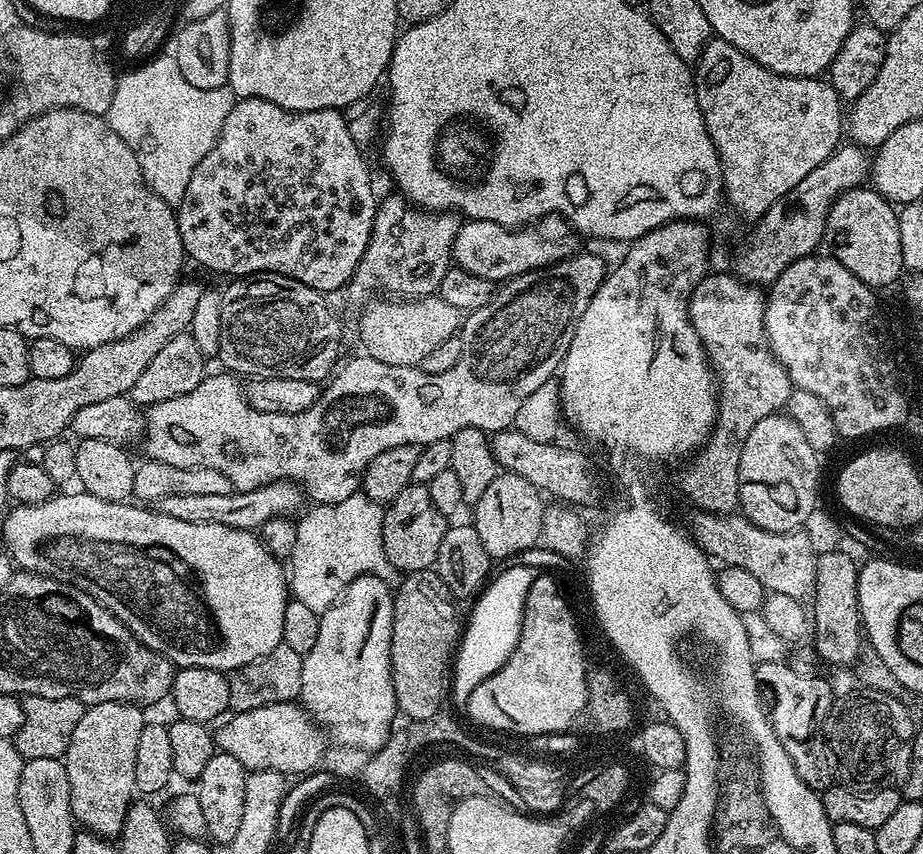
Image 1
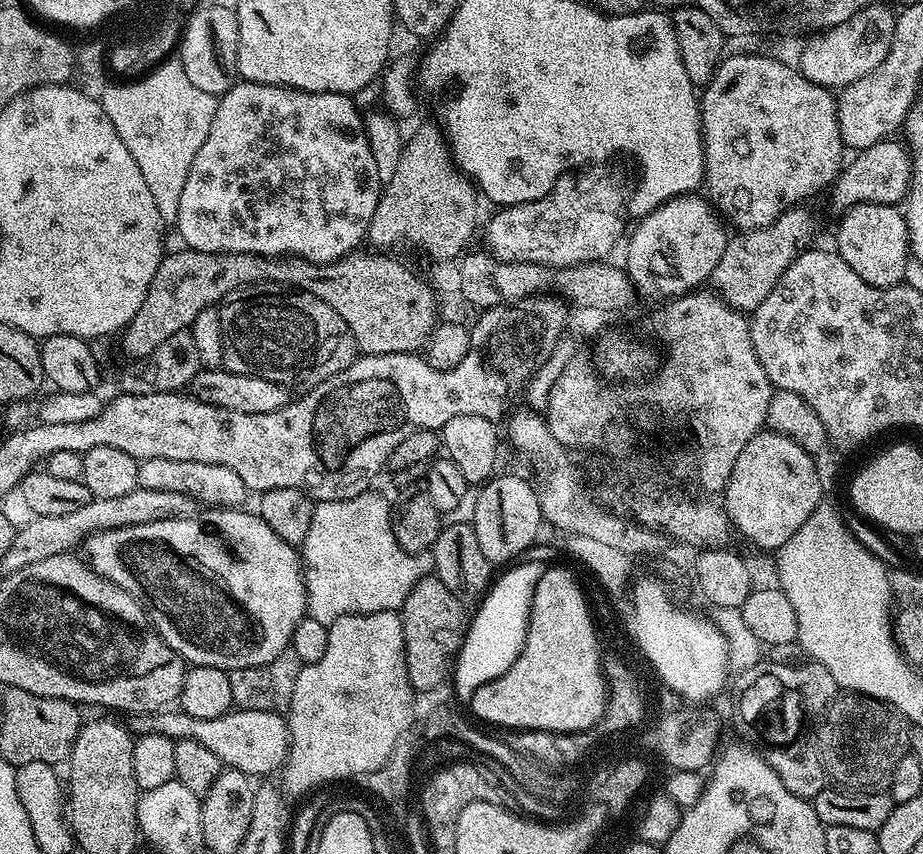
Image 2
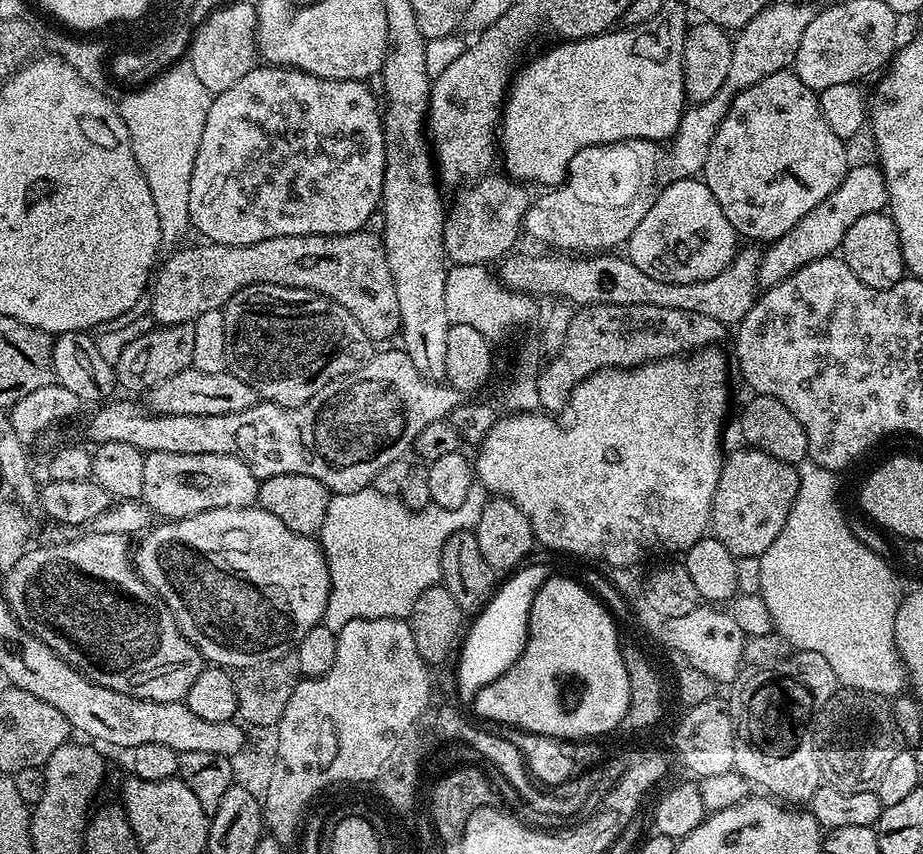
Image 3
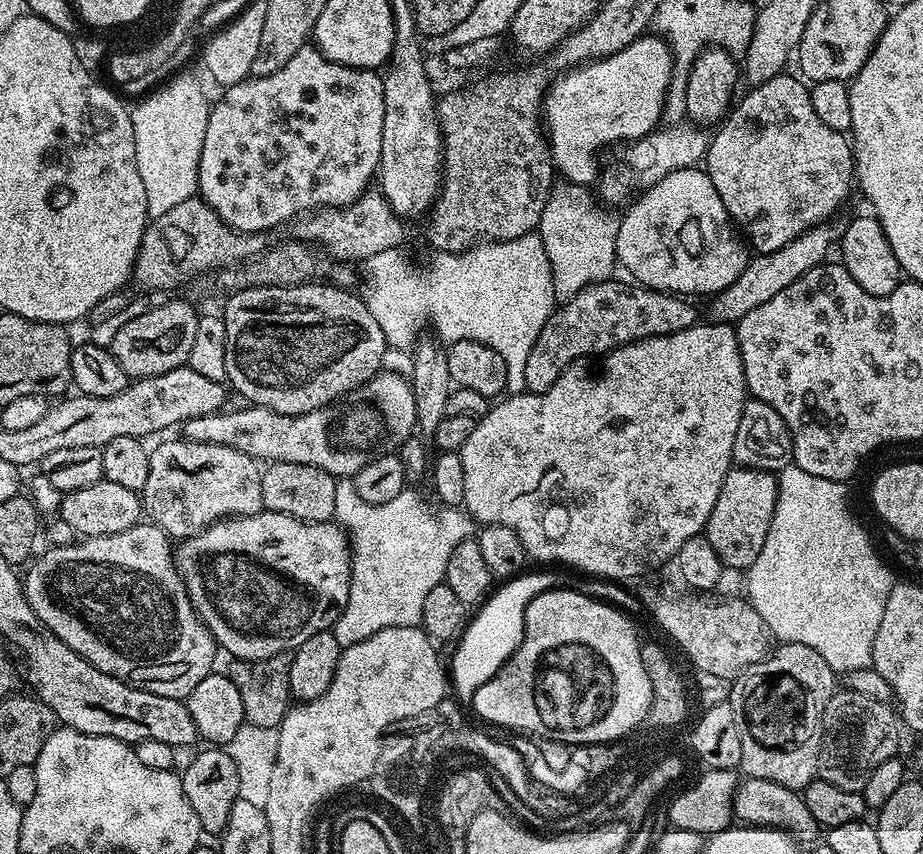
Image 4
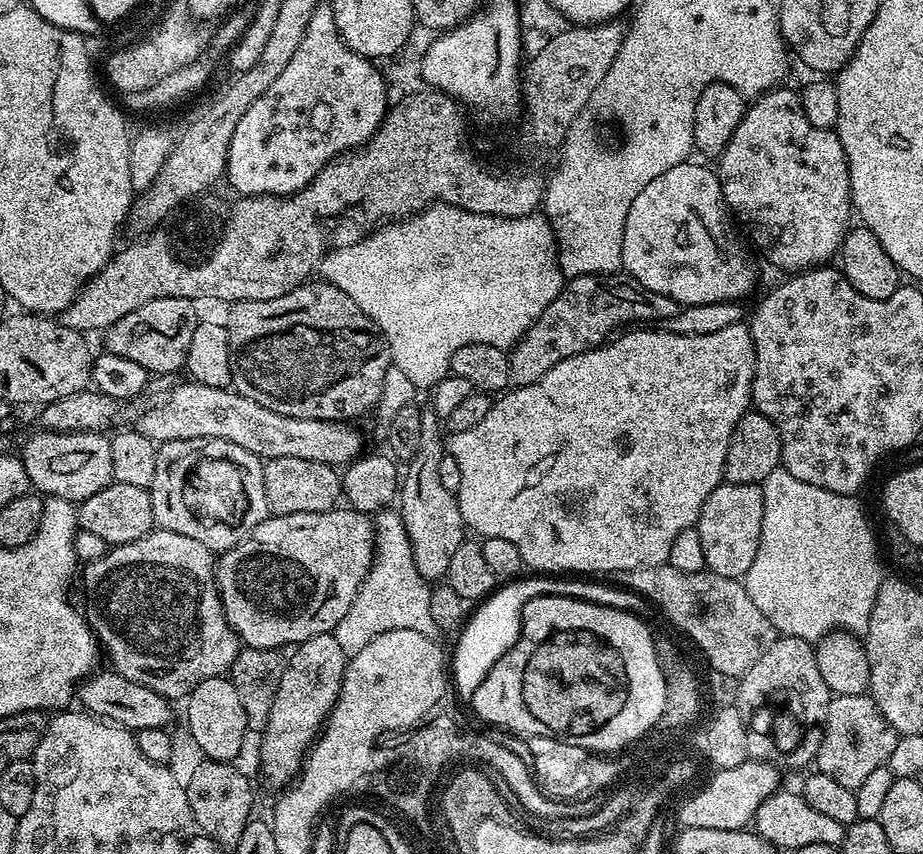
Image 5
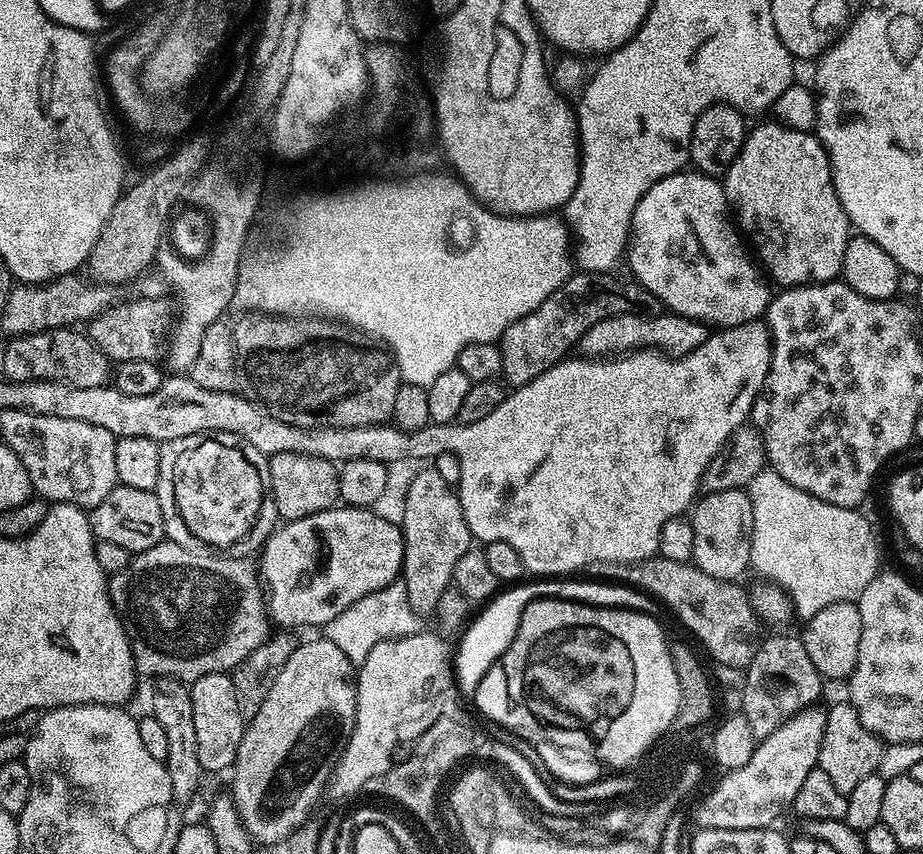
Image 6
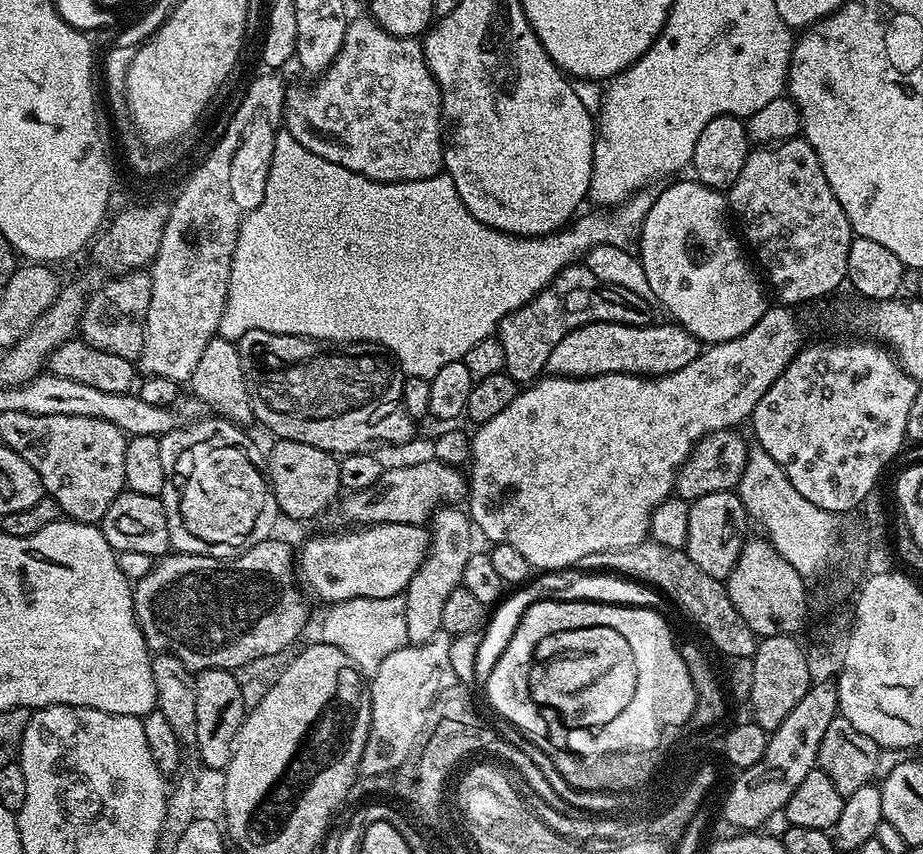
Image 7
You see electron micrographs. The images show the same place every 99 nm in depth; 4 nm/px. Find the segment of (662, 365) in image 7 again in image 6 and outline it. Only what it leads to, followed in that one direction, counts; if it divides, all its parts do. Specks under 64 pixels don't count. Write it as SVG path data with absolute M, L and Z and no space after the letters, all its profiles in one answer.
M667 310L661 316L639 316L627 312L607 316L602 318L602 322L594 322L594 326L582 334L578 348L588 358L611 358L637 350L655 350L663 352L669 358L675 358L698 350L708 335L710 328L703 320L691 320Z

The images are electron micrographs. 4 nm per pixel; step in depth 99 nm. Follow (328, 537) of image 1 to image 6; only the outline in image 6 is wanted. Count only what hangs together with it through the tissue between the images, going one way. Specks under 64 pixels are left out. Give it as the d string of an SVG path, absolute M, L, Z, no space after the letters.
M403 582L388 584L382 590L366 594L358 598L338 618L334 618L329 624L325 624L322 629L323 639L334 642L346 658L350 658L353 666L359 666L366 662L366 654L378 646L378 642L383 640L393 640L403 636L414 636L421 631L421 613L415 612L410 606L410 598L406 596L406 586Z

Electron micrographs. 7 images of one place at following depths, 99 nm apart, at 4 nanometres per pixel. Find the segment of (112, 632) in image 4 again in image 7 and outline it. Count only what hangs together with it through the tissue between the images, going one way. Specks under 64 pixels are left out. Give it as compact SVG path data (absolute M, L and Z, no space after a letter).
M269 538L258 542L250 550L246 550L242 555L234 556L230 560L219 560L213 556L190 556L187 554L168 554L163 558L157 559L146 576L135 581L132 590L136 621L142 630L144 640L148 644L149 652L174 655L185 664L189 671L195 674L207 668L235 670L246 662L254 662L254 658L263 658L265 654L278 654L278 650L286 650L293 647L297 643L295 640L299 638L300 631L308 624L309 601L306 599L305 593L298 587L298 580L294 575L294 548L276 539Z

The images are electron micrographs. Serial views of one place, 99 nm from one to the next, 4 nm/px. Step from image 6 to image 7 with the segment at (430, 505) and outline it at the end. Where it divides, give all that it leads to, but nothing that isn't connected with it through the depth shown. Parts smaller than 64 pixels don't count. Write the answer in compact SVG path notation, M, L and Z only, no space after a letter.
M441 506L432 513L428 556L402 593L406 602L408 644L430 642L442 630L442 610L446 607L446 598L461 587L466 562L470 562L474 551L472 532L474 536L469 513L465 509L463 512L460 506Z

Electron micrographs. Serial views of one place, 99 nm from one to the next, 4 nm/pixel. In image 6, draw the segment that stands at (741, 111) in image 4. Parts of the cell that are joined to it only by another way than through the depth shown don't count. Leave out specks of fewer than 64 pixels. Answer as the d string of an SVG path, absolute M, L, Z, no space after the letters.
M771 122L772 124L760 124L756 129L749 131L744 137L744 145L740 147L740 153L734 158L734 162L724 173L722 183L724 185L724 197L728 200L728 206L731 215L738 223L744 227L743 235L752 239L751 247L756 247L755 255L760 255L759 263L762 265L763 271L767 273L773 281L774 279L784 288L794 288L802 284L826 284L829 280L835 280L844 271L842 266L842 258L846 254L846 246L850 239L850 225L846 210L842 210L842 202L838 202L838 194L834 190L834 182L832 181L832 167L828 161L828 155L820 140L812 132L799 132L793 128L787 128L785 124L779 122Z

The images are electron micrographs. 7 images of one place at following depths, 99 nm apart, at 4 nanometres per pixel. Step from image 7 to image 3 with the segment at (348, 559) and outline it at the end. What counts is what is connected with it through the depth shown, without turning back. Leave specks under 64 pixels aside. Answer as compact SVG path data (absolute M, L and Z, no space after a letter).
M253 506L250 508L206 510L202 514L194 514L185 520L157 523L151 530L143 533L139 540L140 545L137 548L135 545L134 548L136 572L148 583L148 587L164 601L164 605L170 610L180 633L197 648L209 665L235 670L246 666L258 666L258 662L270 662L274 658L293 651L300 640L306 638L306 634L310 634L310 630L314 630L314 626L323 621L326 602L330 598L330 590L332 589L323 548L311 536L294 534L294 530L287 528L280 519L274 518L274 514L270 514L265 508Z

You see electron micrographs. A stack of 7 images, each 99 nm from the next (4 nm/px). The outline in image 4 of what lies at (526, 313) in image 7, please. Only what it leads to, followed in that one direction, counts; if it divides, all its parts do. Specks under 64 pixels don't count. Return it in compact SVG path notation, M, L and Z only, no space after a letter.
M601 278L595 284L587 284L570 302L559 305L551 318L542 326L542 334L538 334L538 342L534 342L534 350L530 350L530 358L526 358L526 374L524 388L530 392L546 392L564 369L585 358L599 358L605 352L612 352L624 344L633 344L651 336L674 334L678 330L686 330L697 323L696 312L684 300L676 296L667 296L664 292L655 292L655 287L641 286L636 282L619 284L616 278Z

